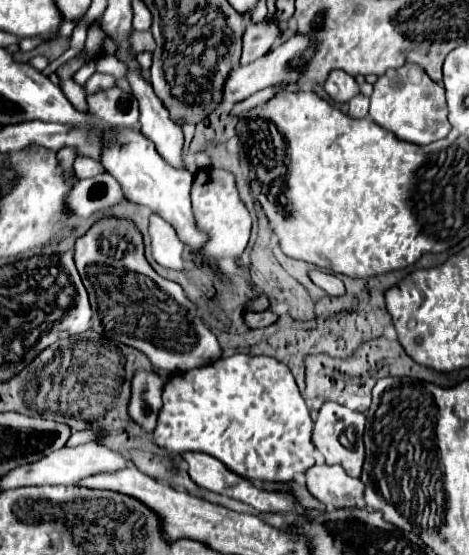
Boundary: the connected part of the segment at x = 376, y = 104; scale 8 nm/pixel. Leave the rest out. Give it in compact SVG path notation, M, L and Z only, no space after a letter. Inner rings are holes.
M406 64L398 70L388 70L378 78L370 96L370 118L384 130L392 132L398 140L418 146L426 146L446 138L452 128L448 122L444 88L432 82L418 64Z

